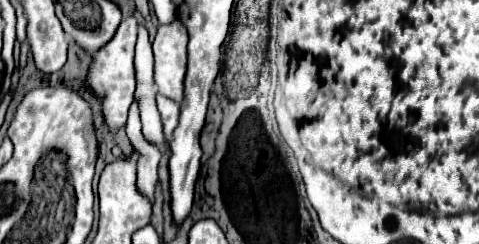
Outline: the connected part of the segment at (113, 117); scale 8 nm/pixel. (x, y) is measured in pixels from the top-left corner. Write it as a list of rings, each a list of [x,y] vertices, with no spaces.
[[[130,17],[130,21],[122,21],[116,35],[108,45],[98,49],[92,57],[92,63],[88,67],[88,77],[86,85],[88,89],[100,97],[100,107],[102,107],[102,119],[106,127],[114,133],[120,127],[126,125],[126,115],[128,107],[134,101],[134,91],[136,91],[136,73],[134,73],[134,45],[136,45],[136,17]]]

